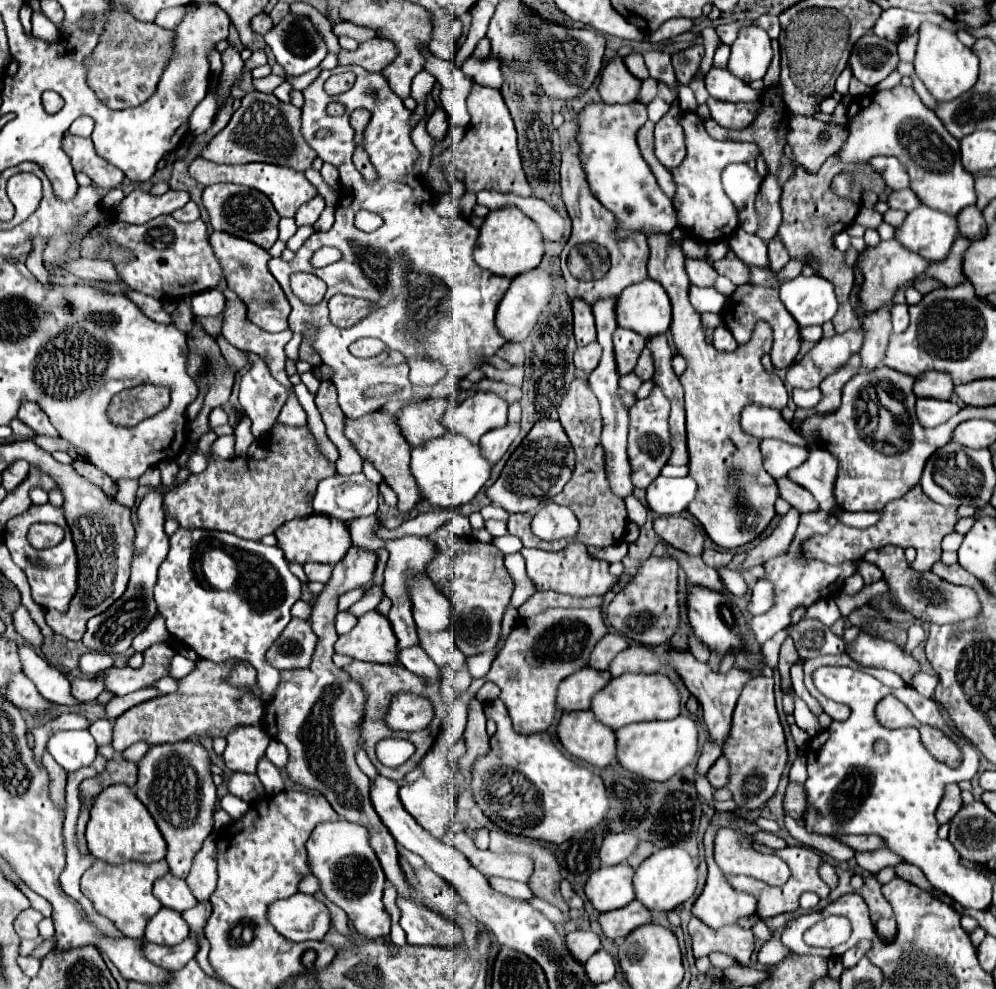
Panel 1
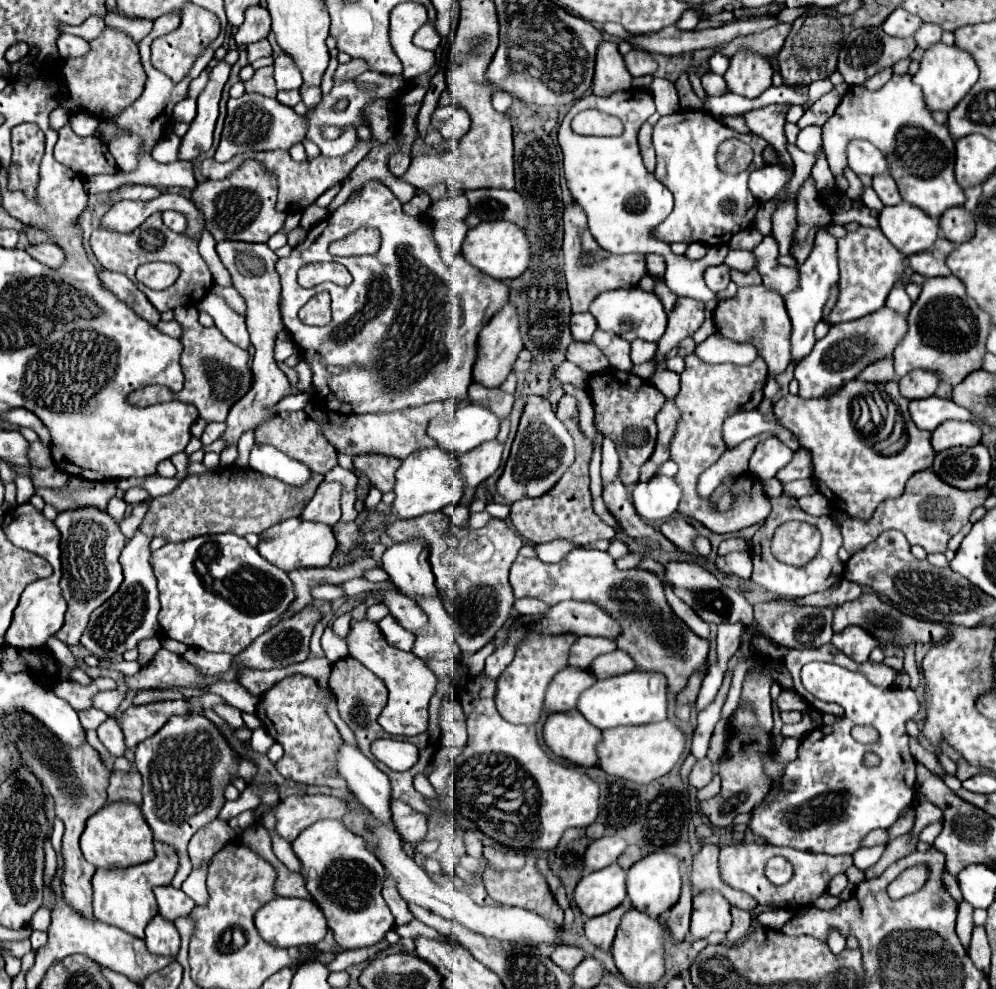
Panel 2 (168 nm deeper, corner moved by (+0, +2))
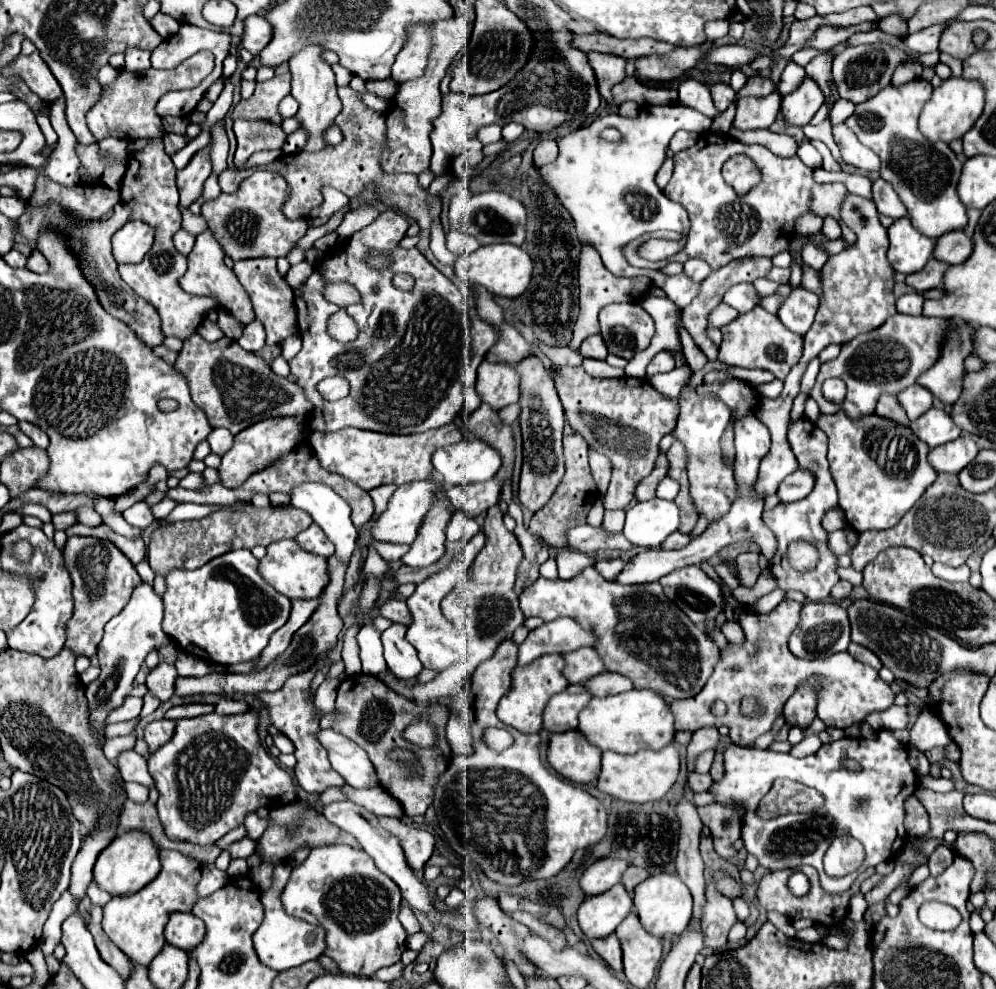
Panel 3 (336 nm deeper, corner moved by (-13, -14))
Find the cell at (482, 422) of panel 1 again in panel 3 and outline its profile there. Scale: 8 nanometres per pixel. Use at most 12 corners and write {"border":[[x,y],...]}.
{"border":[[481,440],[439,448],[433,468],[449,486],[491,480],[501,456]]}

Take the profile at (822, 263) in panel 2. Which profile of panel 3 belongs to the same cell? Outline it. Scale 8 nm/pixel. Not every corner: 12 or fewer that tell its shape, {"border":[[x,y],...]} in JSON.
{"border":[[819,358],[809,362],[801,380],[801,392],[811,392],[819,366]]}

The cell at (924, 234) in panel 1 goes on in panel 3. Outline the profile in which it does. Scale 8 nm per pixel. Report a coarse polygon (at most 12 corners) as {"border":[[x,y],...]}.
{"border":[[899,218],[887,230],[893,270],[919,272],[935,242]]}

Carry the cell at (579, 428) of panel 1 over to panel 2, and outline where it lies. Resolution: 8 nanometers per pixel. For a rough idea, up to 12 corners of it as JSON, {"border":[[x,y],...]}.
{"border":[[576,398],[556,416],[576,442],[572,468],[540,498],[514,502],[510,520],[532,544],[586,546],[616,536],[592,508],[592,440]]}

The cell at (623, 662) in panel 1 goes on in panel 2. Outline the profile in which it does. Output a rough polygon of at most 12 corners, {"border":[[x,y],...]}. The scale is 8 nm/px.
{"border":[[626,652],[598,656],[590,670],[598,680],[636,670]]}

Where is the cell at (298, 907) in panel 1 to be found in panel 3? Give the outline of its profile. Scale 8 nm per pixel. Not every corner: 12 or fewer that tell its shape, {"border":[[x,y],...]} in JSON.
{"border":[[275,866],[261,894],[265,920],[253,934],[261,964],[277,972],[317,960],[323,928],[293,920],[281,908],[279,884]]}

